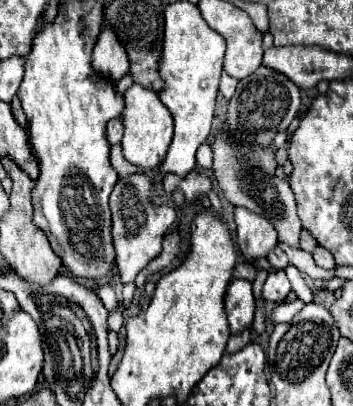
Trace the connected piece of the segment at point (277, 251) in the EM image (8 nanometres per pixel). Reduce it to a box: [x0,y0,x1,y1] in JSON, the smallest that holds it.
[268,246,290,270]

